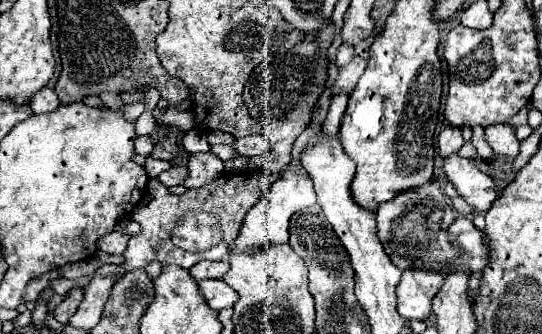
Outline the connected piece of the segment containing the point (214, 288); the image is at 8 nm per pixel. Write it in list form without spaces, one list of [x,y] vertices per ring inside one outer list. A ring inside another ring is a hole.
[[[202,280],[202,282],[198,282],[198,290],[200,290],[204,302],[214,310],[228,308],[238,300],[236,290],[230,288],[222,280]]]

